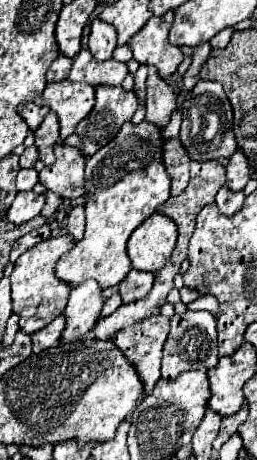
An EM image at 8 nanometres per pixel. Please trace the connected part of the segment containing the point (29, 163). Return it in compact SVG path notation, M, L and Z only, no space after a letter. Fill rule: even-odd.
M34 145L20 155L20 167L34 167L36 161L38 161L38 149Z

